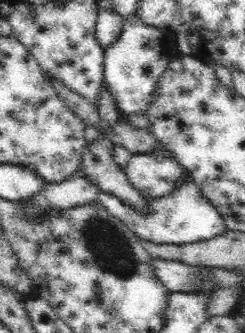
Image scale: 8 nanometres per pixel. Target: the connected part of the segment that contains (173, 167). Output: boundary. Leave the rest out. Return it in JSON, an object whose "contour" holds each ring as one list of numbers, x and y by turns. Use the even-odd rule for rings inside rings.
{"contour":[[161,142,151,152,131,154,125,172,136,190,147,199,170,195,189,176]]}

